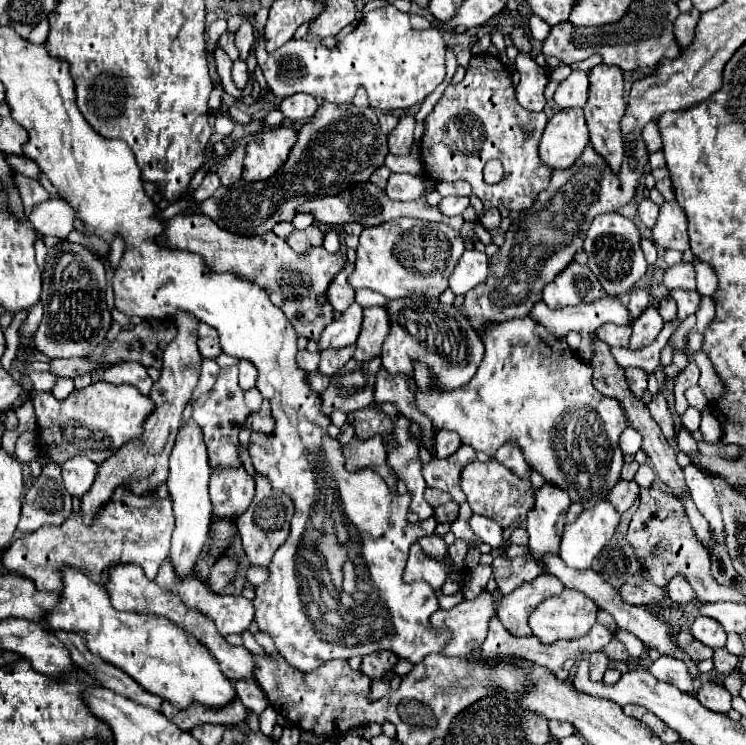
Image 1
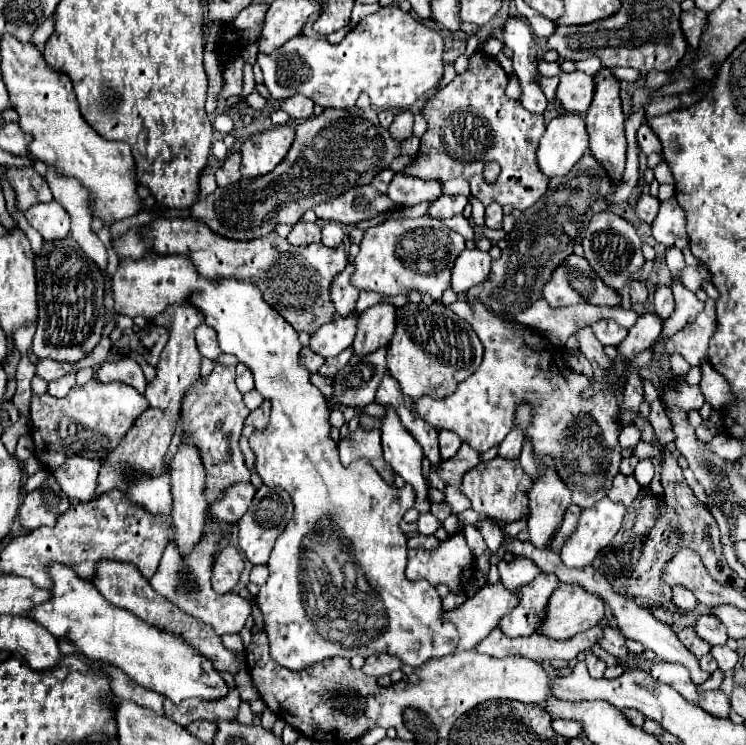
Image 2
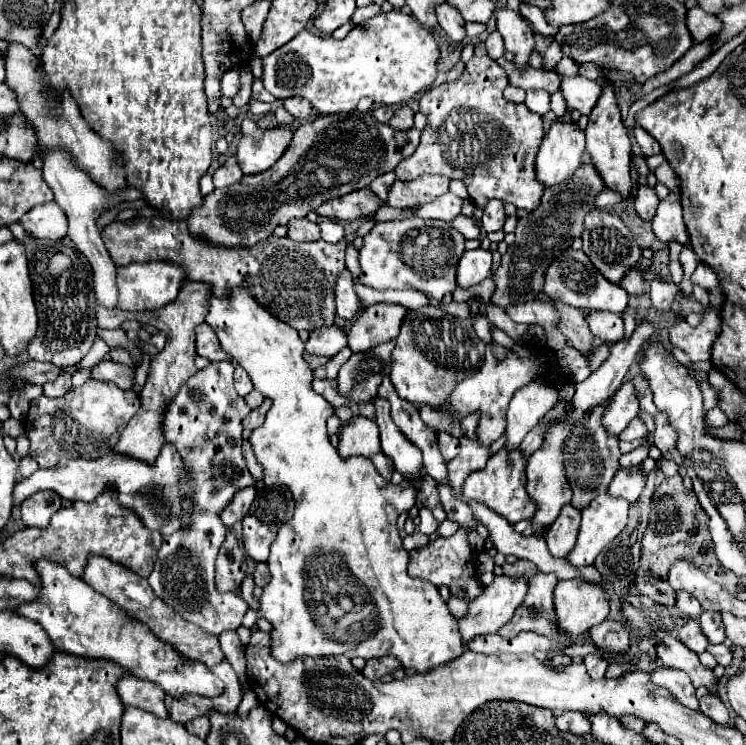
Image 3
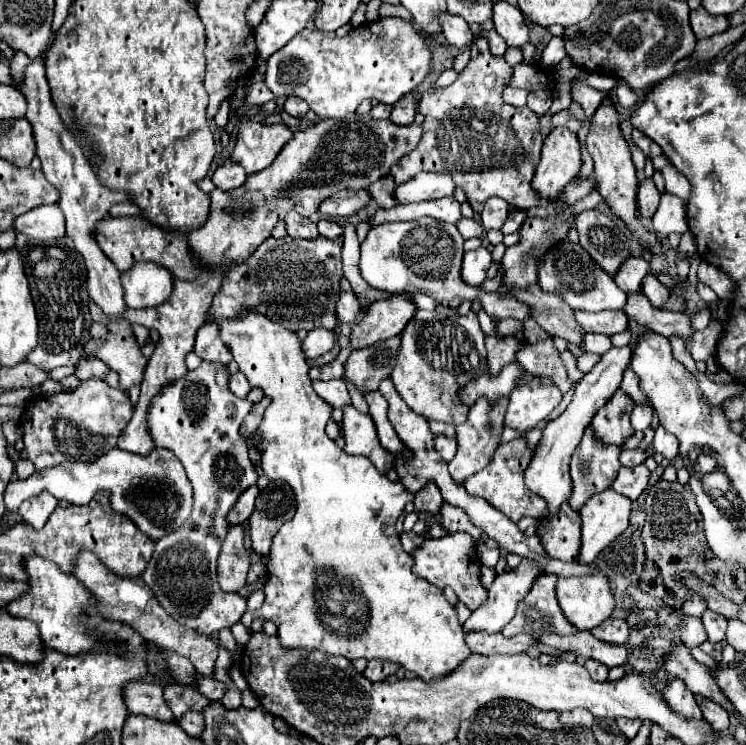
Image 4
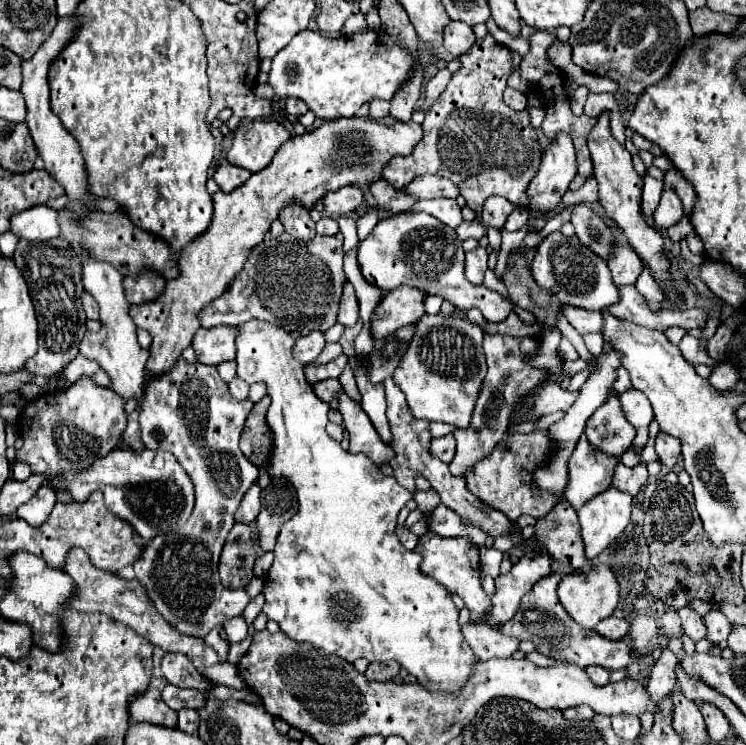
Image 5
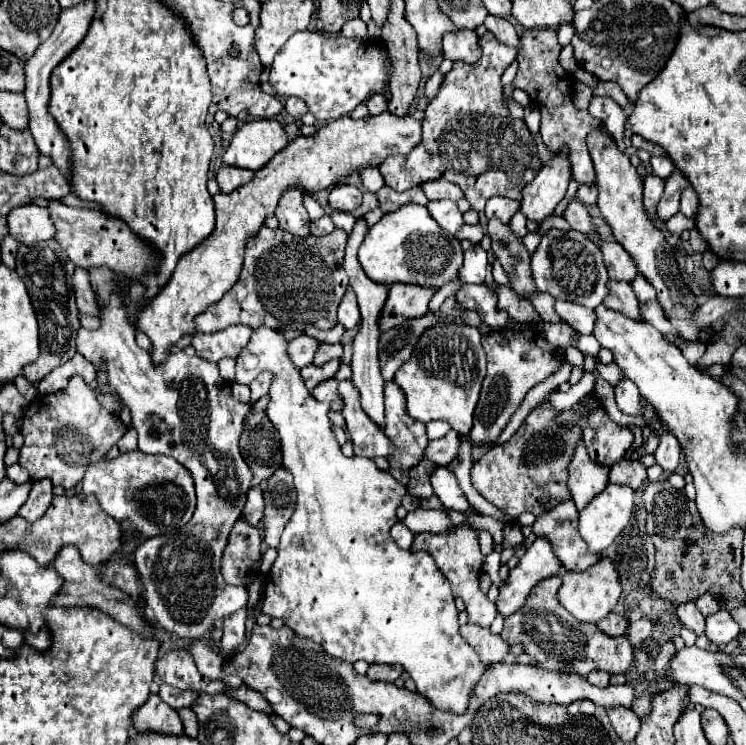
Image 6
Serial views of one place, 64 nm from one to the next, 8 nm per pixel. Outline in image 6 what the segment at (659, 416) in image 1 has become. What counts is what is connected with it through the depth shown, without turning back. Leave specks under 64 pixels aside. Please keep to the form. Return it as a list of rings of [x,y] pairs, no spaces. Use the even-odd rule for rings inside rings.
[[[664,432],[660,436],[660,442],[658,442],[658,448],[654,452],[656,456],[656,462],[666,470],[666,472],[674,472],[678,468],[678,462],[680,462],[680,454],[682,454],[682,448],[680,448],[680,442],[676,436]]]

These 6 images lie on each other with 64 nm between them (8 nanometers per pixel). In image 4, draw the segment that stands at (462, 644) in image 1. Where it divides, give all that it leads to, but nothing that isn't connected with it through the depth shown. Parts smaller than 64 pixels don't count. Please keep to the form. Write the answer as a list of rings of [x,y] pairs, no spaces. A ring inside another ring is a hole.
[[[522,560],[518,568],[506,572],[506,574],[500,574],[496,576],[494,584],[490,586],[488,590],[488,598],[486,602],[478,608],[478,610],[472,610],[470,618],[462,624],[464,632],[488,632],[488,634],[494,634],[494,632],[500,632],[512,618],[514,618],[514,612],[516,612],[516,606],[518,602],[530,592],[530,586],[534,584],[534,580],[540,576],[540,566],[532,560]]]

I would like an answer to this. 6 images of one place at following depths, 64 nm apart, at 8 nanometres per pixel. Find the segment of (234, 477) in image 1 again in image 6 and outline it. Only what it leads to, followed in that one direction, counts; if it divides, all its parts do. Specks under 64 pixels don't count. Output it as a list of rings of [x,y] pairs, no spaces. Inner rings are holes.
[[[252,486],[248,492],[248,500],[244,504],[242,510],[242,518],[250,524],[250,526],[258,526],[262,522],[262,514],[264,514],[264,498],[262,498],[262,488],[260,486]]]

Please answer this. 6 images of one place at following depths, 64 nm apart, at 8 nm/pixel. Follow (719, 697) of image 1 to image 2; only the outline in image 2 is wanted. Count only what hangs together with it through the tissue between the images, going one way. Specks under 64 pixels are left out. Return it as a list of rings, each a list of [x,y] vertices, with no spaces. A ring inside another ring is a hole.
[[[706,690],[706,692],[700,692],[698,706],[702,706],[710,714],[716,714],[718,718],[728,718],[730,698],[722,690]]]

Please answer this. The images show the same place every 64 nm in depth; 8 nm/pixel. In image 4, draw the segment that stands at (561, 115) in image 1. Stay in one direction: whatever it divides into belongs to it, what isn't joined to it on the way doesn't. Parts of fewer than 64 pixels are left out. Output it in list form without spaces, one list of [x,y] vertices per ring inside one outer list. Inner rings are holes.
[[[564,126],[552,128],[542,146],[532,186],[542,200],[556,198],[562,188],[580,172],[580,140]]]

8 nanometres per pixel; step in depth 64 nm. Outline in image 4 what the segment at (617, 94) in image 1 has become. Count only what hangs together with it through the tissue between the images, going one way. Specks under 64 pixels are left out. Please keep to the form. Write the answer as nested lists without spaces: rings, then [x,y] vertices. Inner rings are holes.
[[[606,98],[596,114],[590,118],[590,132],[586,136],[586,150],[590,152],[594,160],[594,180],[596,180],[596,190],[606,198],[606,204],[612,208],[612,212],[626,222],[630,232],[642,240],[644,246],[652,246],[656,242],[656,234],[646,230],[642,222],[638,220],[638,210],[636,210],[636,190],[638,190],[638,178],[636,178],[636,168],[630,158],[630,146],[622,134],[620,122],[618,122],[618,112],[614,108],[614,102]]]

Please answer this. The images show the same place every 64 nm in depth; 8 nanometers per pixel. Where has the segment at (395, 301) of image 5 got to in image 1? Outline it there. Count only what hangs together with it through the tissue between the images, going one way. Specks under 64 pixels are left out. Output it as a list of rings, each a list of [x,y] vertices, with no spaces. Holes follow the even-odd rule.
[[[382,306],[366,310],[354,358],[358,362],[368,362],[372,358],[378,358],[388,330],[390,330],[390,322],[388,322],[388,314]]]

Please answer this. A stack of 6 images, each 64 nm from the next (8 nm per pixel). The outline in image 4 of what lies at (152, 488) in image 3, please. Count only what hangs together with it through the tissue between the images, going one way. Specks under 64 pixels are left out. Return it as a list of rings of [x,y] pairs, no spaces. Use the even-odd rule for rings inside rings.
[[[112,448],[108,454],[88,464],[62,462],[60,466],[34,472],[26,480],[12,480],[4,496],[6,508],[14,512],[24,500],[44,490],[54,494],[58,500],[66,500],[70,504],[88,504],[96,492],[108,490],[112,494],[112,508],[132,518],[134,524],[154,540],[162,538],[164,534],[170,534],[172,530],[178,530],[192,510],[192,486],[188,482],[188,476],[176,454],[164,448],[156,448],[150,456],[138,456],[120,448]]]

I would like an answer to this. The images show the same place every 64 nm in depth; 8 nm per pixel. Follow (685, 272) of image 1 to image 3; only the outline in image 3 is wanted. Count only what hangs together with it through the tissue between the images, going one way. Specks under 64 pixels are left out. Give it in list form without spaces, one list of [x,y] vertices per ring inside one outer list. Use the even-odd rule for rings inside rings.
[[[702,262],[698,264],[698,268],[694,270],[694,274],[690,276],[690,282],[692,284],[700,284],[702,288],[706,288],[706,290],[720,290],[718,288],[718,276],[712,272],[712,268],[708,268],[708,266],[704,266]]]

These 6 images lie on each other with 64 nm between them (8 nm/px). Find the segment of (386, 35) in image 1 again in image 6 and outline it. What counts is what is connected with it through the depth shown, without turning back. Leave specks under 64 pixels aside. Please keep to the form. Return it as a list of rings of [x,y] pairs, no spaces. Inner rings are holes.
[[[296,32],[276,54],[270,68],[270,84],[282,98],[302,98],[316,120],[332,122],[348,116],[370,94],[384,94],[392,76],[392,58],[380,40],[356,40],[328,36],[324,32]]]

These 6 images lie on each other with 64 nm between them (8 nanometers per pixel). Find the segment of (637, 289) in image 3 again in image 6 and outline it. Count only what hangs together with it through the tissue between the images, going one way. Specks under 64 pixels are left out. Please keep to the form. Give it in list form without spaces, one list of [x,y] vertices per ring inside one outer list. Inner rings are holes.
[[[604,242],[602,254],[604,254],[604,262],[608,266],[608,274],[612,280],[632,282],[632,278],[638,276],[632,256],[628,256],[628,252],[618,242]]]

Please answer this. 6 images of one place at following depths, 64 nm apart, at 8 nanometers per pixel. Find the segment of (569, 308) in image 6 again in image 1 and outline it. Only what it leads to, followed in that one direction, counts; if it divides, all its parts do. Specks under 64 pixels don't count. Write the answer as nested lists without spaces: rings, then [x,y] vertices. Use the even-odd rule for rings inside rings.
[[[604,324],[598,328],[598,338],[602,342],[606,342],[608,346],[622,346],[628,348],[632,336],[632,328],[630,326],[616,326],[616,324]]]

